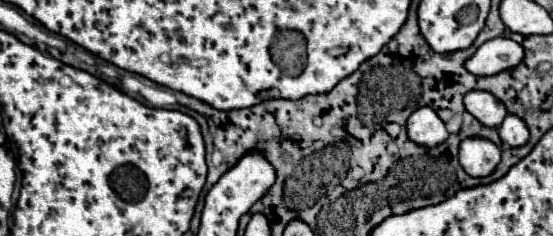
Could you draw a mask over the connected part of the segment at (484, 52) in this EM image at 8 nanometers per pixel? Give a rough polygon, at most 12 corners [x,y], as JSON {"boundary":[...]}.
{"boundary":[[493,38],[465,62],[475,76],[495,76],[523,62],[523,46]]}

